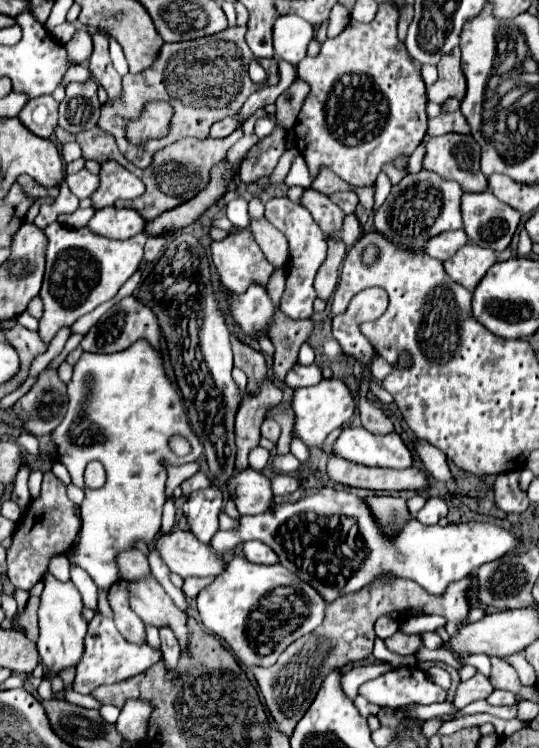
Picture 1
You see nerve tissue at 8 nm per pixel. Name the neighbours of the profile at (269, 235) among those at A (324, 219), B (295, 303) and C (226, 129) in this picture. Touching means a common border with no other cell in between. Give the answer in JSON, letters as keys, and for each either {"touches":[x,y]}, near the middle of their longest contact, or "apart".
{"A":"apart","B":{"touches":[281,233]},"C":"apart"}

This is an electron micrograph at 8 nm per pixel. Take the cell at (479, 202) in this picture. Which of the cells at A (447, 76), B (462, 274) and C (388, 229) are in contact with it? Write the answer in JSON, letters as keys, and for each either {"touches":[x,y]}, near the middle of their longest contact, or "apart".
{"A":"apart","B":{"touches":[483,247]},"C":{"touches":[460,211]}}

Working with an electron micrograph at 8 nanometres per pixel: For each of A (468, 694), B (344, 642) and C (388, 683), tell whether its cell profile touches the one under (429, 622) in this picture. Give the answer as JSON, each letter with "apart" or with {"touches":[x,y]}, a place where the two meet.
{"A":"apart","B":{"touches":[424,615]},"C":"apart"}

